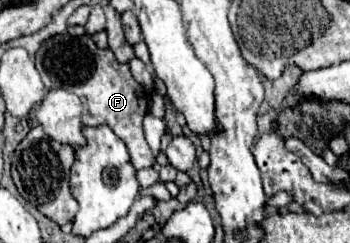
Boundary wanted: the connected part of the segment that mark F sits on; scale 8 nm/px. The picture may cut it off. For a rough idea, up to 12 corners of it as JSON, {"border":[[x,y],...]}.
{"border":[[53,36],[35,56],[45,88],[83,102],[137,170],[153,166],[147,94],[91,36]]}

